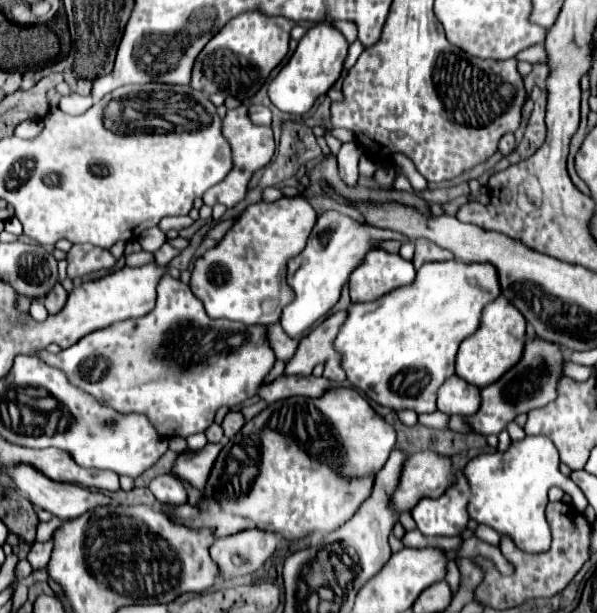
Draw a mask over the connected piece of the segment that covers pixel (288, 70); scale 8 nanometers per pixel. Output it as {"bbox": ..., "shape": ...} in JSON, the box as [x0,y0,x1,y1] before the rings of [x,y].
{"bbox":[269,21,349,115],"shape":[[[321,21],[317,27],[309,29],[305,37],[299,41],[289,63],[279,71],[279,75],[269,83],[269,99],[271,103],[291,115],[305,115],[317,101],[317,97],[325,95],[333,83],[339,79],[343,71],[343,61],[347,55],[349,43],[345,37],[331,27],[329,21]]]}

